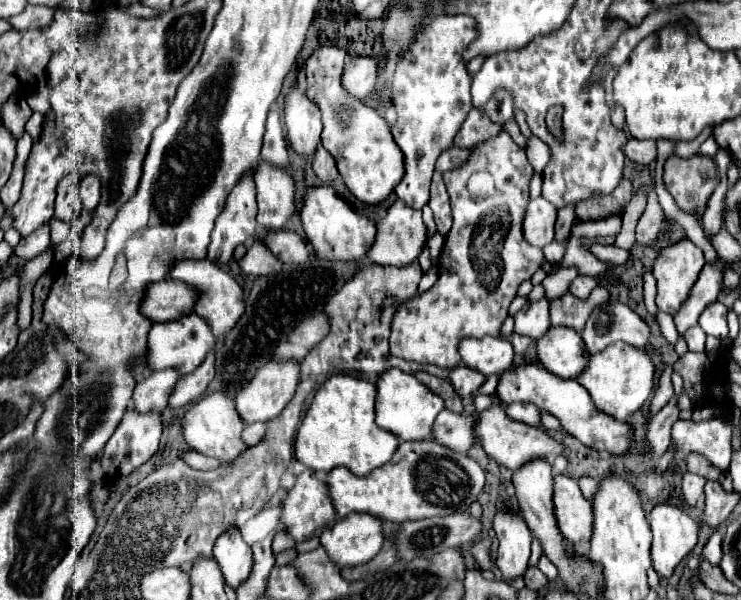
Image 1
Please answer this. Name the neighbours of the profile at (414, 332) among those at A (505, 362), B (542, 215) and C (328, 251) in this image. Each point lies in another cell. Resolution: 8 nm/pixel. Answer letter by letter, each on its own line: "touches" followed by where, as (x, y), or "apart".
A: touches (472, 337)
B: touches (522, 228)
C: apart

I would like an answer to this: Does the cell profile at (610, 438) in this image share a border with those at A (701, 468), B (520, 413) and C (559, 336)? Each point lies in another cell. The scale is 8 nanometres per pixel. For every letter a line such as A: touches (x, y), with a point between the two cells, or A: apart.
A: apart
B: touches (525, 402)
C: touches (557, 375)

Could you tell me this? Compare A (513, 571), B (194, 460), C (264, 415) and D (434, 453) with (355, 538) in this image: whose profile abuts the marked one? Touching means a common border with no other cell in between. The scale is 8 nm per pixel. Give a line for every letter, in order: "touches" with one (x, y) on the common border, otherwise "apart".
A: apart
B: apart
C: apart
D: touches (364, 512)

